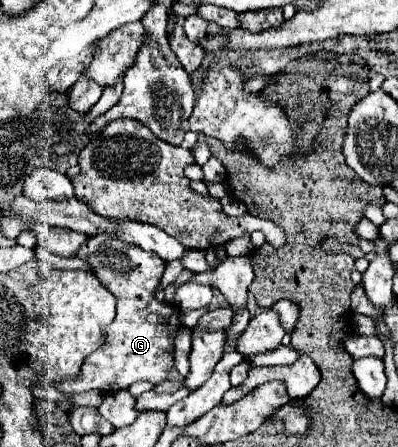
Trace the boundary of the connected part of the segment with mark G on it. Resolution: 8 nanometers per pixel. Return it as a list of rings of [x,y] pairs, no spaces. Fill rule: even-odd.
[[[109,234],[89,236],[77,256],[93,266],[95,276],[117,298],[117,316],[109,324],[107,338],[101,348],[85,358],[81,374],[75,380],[57,382],[55,388],[61,392],[87,392],[93,388],[117,392],[141,380],[149,380],[153,384],[165,382],[169,372],[175,368],[173,352],[179,330],[179,310],[173,304],[169,306],[167,302],[159,302],[153,294],[165,270],[165,262],[155,252],[123,244]]]

